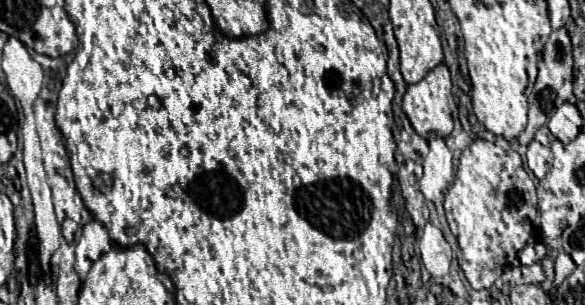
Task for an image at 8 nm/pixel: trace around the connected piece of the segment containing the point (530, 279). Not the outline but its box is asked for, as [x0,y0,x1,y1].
[526,263,546,285]

